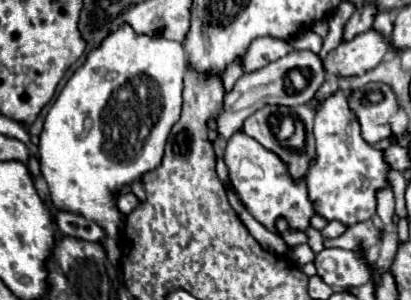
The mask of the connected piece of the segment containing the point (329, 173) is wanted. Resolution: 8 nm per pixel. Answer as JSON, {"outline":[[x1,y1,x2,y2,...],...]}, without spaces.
{"outline":[[336,90,316,110,314,138,316,156,310,162,306,182,308,196,320,216,326,220,338,220,344,224,366,222,376,214,378,190,390,188,388,172,392,166,384,160,384,150,368,144,362,138,360,122,348,106,350,92]]}

